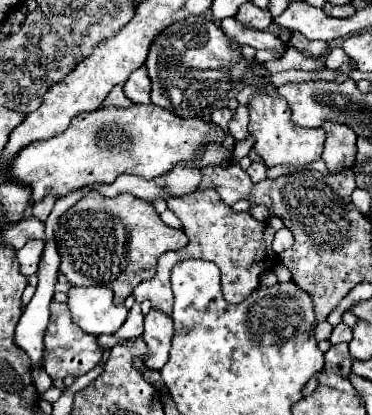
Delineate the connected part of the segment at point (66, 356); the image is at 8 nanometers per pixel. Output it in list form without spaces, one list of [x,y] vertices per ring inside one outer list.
[[[63,302],[51,304],[51,318],[45,330],[45,372],[51,378],[65,378],[65,376],[83,376],[93,370],[101,362],[101,346],[97,344],[97,336],[83,332],[77,324],[73,324],[69,308]]]

